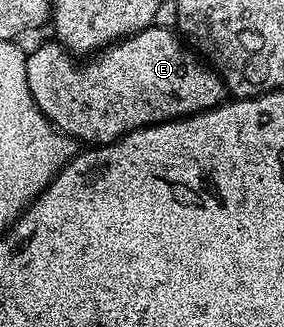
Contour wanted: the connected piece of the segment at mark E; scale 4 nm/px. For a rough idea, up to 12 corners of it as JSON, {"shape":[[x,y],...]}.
{"shape":[[174,30],[27,56],[58,131],[114,143],[229,95]]}

